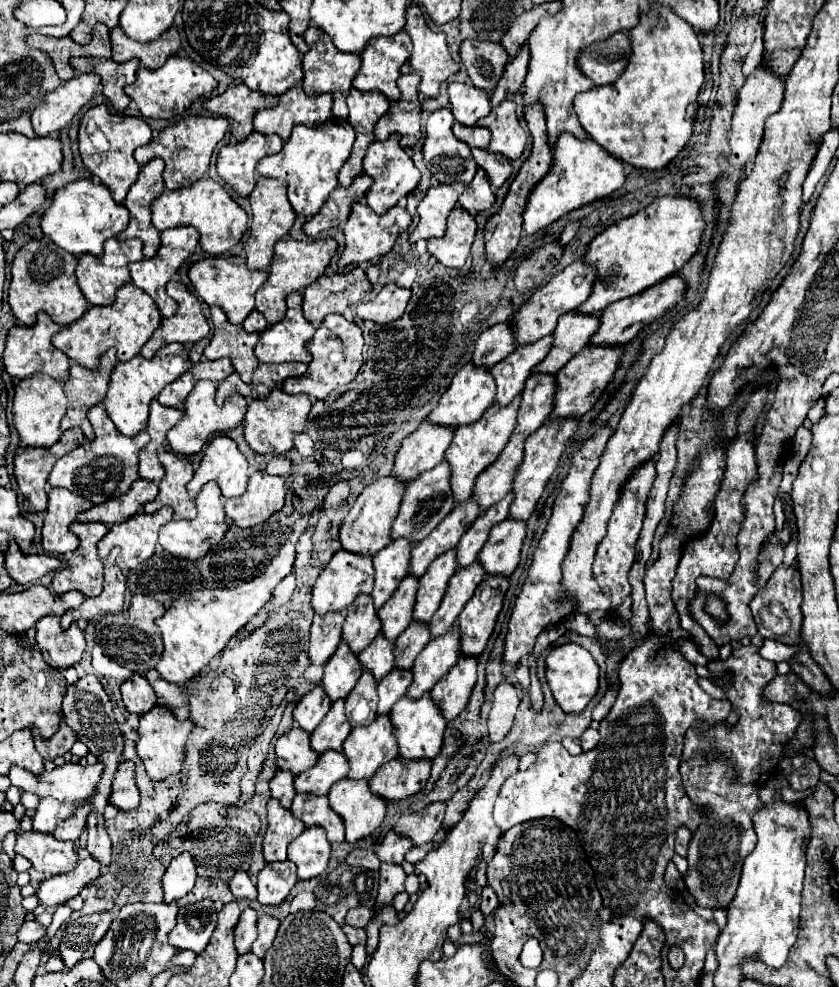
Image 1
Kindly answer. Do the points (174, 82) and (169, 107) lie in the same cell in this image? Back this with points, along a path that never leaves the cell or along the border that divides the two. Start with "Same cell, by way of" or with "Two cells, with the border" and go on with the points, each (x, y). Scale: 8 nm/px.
Same cell, by way of (173, 95)

